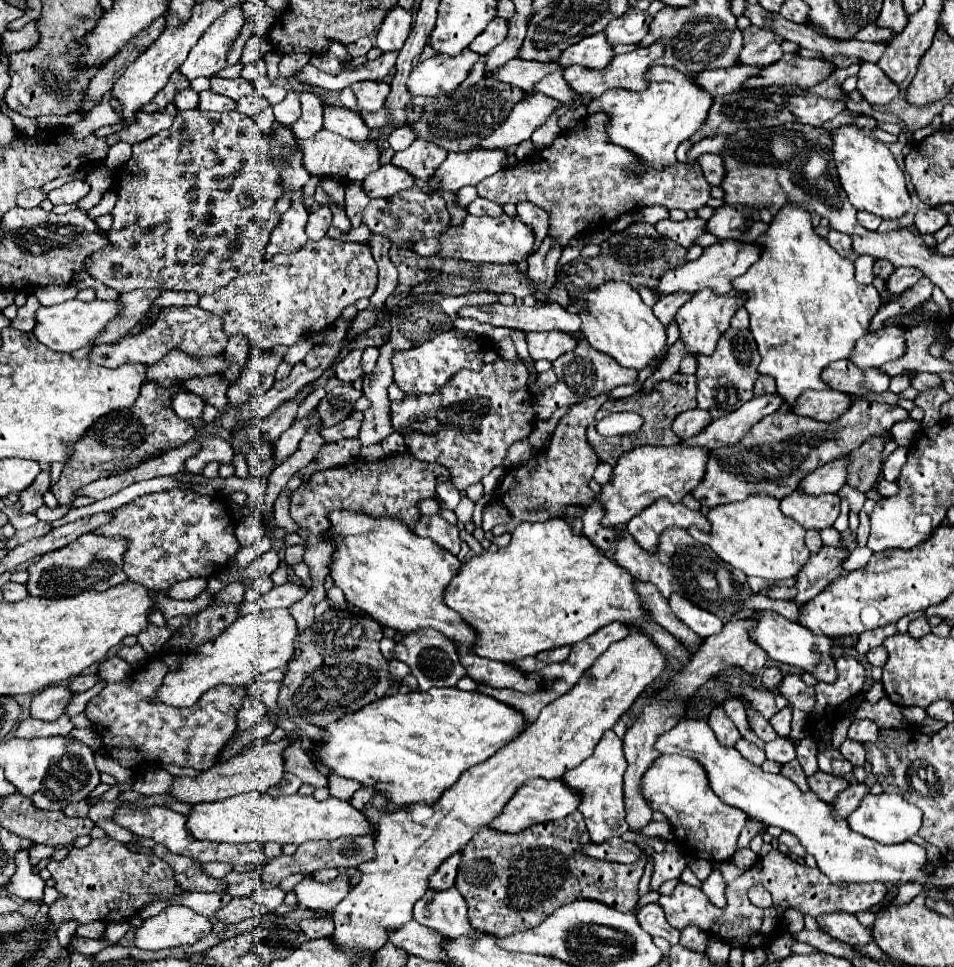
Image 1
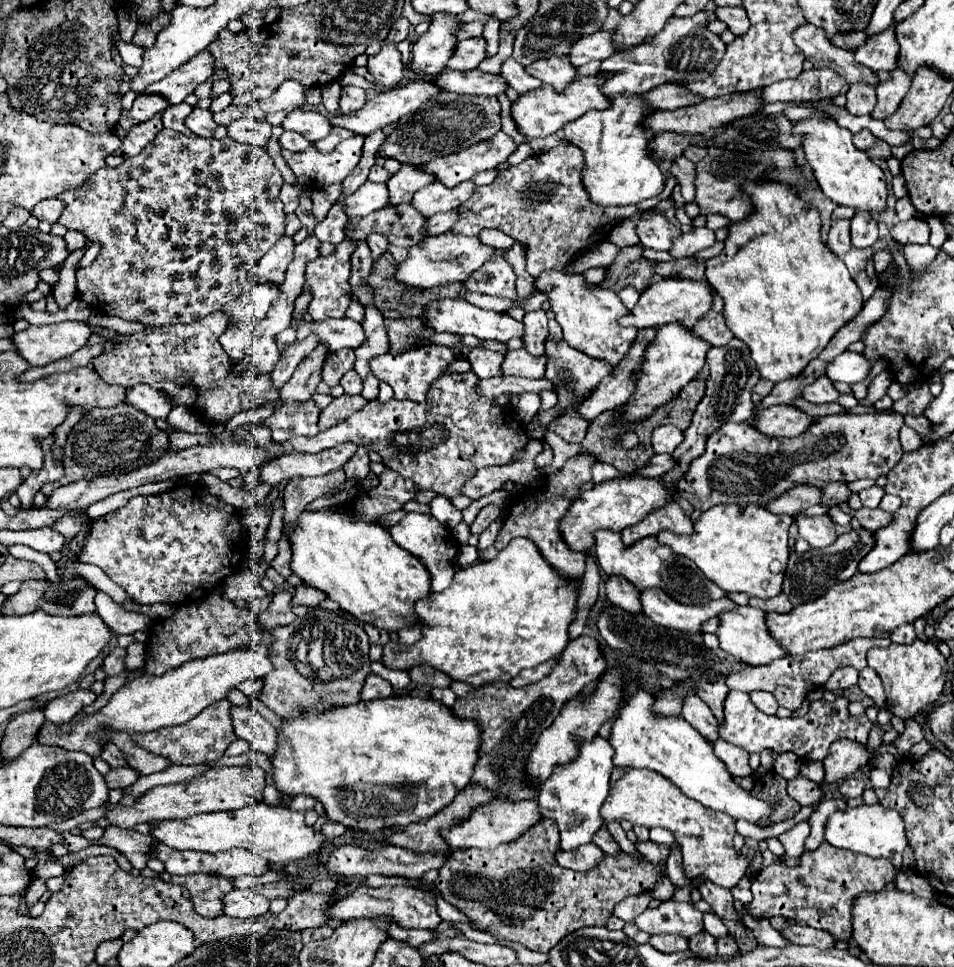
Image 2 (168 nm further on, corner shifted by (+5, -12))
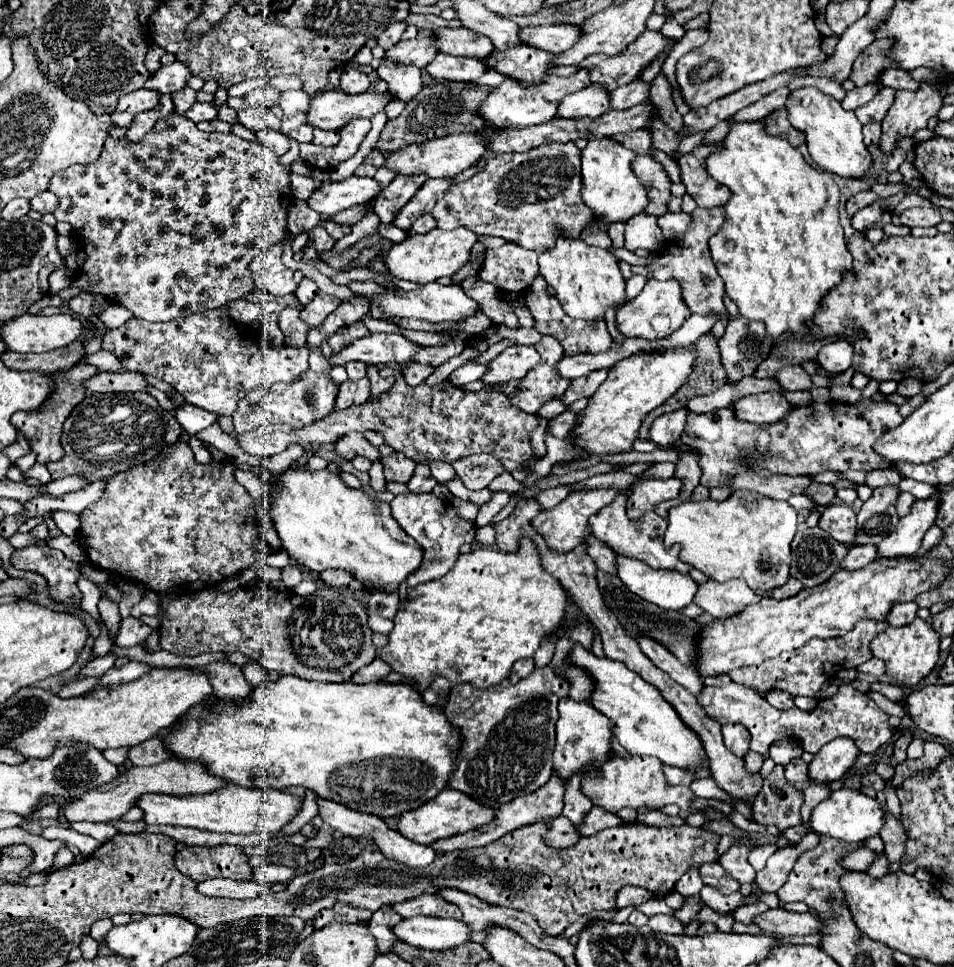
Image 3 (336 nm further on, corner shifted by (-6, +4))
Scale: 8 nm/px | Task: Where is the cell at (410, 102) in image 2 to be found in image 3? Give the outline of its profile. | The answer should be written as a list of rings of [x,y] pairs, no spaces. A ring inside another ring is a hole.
[[[325,90],[311,98],[307,124],[319,130],[339,130],[351,118],[371,118],[373,114],[381,112],[389,100],[393,100],[389,92],[377,94],[375,90],[367,90],[351,96],[341,90]]]

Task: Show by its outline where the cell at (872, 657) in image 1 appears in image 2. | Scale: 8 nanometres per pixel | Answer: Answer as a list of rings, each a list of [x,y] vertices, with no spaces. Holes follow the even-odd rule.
[[[864,668],[860,670],[860,678],[858,678],[858,686],[864,694],[868,694],[880,708],[884,708],[884,690],[882,690],[882,682],[880,676],[876,676],[876,670],[872,668]]]

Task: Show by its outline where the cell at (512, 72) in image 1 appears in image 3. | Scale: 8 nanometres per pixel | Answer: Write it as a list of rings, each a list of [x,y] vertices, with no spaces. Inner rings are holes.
[[[439,52],[425,72],[439,82],[473,82],[485,74],[485,66],[477,58],[457,58]]]

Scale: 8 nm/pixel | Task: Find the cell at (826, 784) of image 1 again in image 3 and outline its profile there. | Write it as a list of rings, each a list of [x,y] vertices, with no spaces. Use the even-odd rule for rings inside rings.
[[[801,758],[791,760],[791,762],[785,766],[785,778],[787,778],[791,784],[803,784],[803,782],[807,782],[807,764],[805,764]]]

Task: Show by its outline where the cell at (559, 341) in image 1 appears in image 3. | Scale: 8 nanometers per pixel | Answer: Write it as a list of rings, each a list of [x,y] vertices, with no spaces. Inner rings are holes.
[[[509,346],[505,348],[491,364],[481,382],[485,386],[507,384],[511,380],[521,380],[535,364],[539,362],[539,354],[533,346]]]

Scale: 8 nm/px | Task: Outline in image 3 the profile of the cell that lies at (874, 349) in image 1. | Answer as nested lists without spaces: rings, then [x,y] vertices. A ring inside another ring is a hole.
[[[837,340],[821,348],[821,352],[817,354],[817,364],[821,364],[821,368],[827,370],[829,374],[841,374],[851,366],[851,358],[853,358],[851,344],[847,340]]]

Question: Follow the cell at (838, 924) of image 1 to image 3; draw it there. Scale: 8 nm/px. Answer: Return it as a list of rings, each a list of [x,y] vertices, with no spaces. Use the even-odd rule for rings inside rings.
[[[773,908],[767,910],[763,914],[757,914],[753,918],[753,924],[757,924],[761,930],[765,932],[773,932],[773,934],[783,934],[783,936],[803,936],[803,934],[817,934],[821,922],[805,912],[787,912],[785,908]]]

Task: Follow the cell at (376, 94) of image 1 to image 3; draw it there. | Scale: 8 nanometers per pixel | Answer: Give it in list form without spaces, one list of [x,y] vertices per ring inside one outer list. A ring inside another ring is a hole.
[[[345,66],[343,68],[343,74],[341,74],[341,84],[339,88],[347,94],[361,94],[361,92],[367,92],[371,86],[367,74],[351,68],[351,66]]]

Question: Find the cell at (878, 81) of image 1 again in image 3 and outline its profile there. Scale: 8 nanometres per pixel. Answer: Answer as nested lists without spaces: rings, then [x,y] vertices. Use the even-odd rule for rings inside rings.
[[[867,84],[867,86],[861,86],[861,88],[853,88],[851,92],[845,94],[845,98],[841,100],[841,106],[845,110],[857,110],[859,106],[867,104],[869,100],[873,100],[873,96],[879,92],[879,88],[875,84]]]

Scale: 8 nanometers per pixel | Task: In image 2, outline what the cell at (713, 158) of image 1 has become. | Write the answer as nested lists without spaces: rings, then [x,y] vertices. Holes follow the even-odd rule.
[[[680,156],[674,164],[672,164],[672,176],[676,176],[678,184],[682,186],[682,196],[686,202],[694,202],[696,198],[696,186],[694,186],[694,180],[696,180],[696,164],[686,160],[684,156]]]

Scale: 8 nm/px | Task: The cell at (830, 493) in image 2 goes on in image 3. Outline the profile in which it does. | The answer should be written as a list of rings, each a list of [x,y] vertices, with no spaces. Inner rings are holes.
[[[813,482],[811,488],[807,488],[807,492],[803,492],[805,496],[809,496],[817,508],[825,508],[833,502],[835,498],[835,488],[831,484],[817,484]]]

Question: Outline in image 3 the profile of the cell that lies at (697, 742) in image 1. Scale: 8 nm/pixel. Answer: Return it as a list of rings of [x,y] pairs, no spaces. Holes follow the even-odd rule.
[[[577,644],[567,654],[565,662],[583,668],[589,674],[595,686],[591,694],[591,706],[613,720],[613,736],[629,754],[657,756],[663,764],[683,770],[687,768],[689,772],[695,772],[699,762],[707,764],[707,756],[697,734],[681,722],[681,718],[675,714],[675,708],[667,704],[651,684],[645,684],[645,680],[627,670],[625,664],[609,658],[597,658],[593,652]]]

